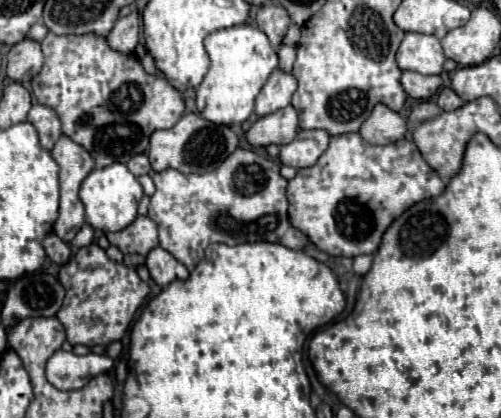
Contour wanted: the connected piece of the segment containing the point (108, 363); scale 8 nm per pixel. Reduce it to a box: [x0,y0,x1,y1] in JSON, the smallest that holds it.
[46,350,114,390]

